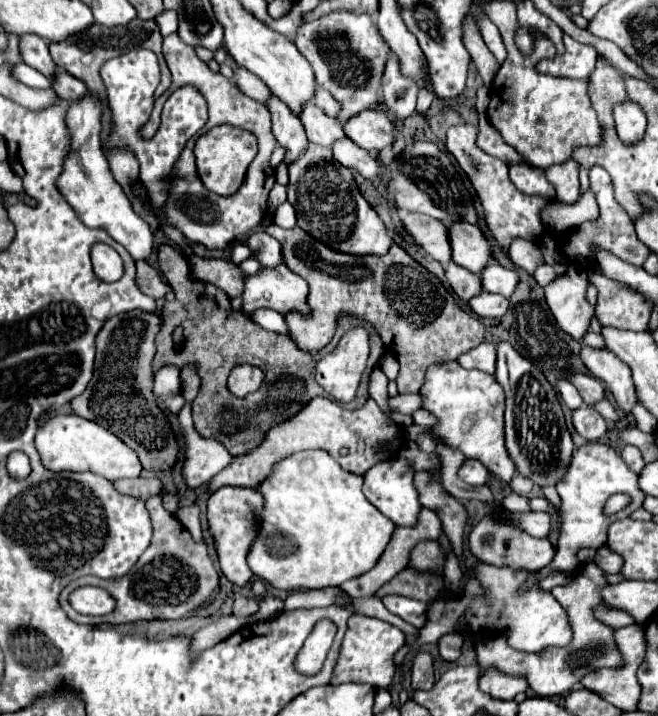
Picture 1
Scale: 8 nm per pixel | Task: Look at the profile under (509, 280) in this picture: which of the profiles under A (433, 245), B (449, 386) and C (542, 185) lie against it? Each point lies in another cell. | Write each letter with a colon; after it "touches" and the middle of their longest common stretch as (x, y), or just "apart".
A: apart
B: apart
C: apart

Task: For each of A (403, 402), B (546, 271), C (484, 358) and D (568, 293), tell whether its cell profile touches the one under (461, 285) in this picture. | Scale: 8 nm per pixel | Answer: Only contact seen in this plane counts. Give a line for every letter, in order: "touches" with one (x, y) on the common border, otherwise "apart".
A: apart
B: apart
C: apart
D: apart

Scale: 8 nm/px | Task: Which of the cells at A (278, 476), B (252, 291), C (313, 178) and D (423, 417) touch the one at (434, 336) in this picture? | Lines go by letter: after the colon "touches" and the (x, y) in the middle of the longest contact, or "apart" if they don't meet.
A: apart
B: touches (307, 295)
C: touches (340, 250)
D: apart

